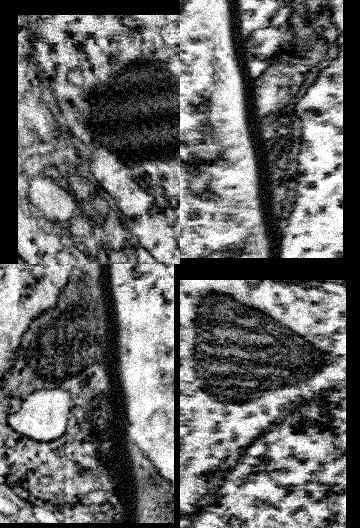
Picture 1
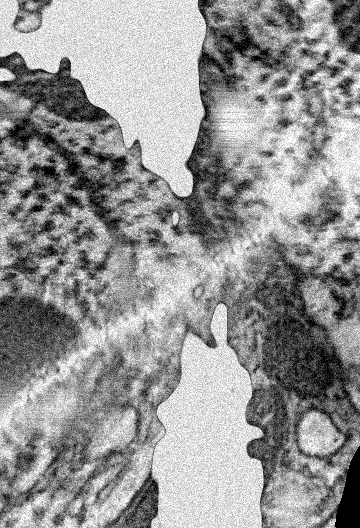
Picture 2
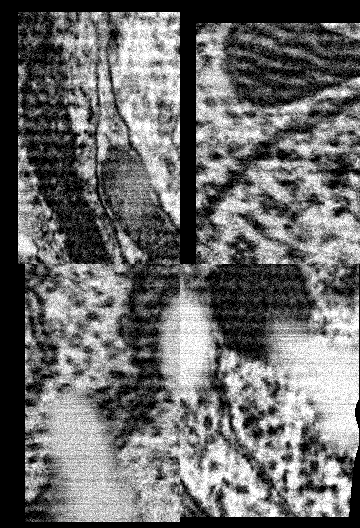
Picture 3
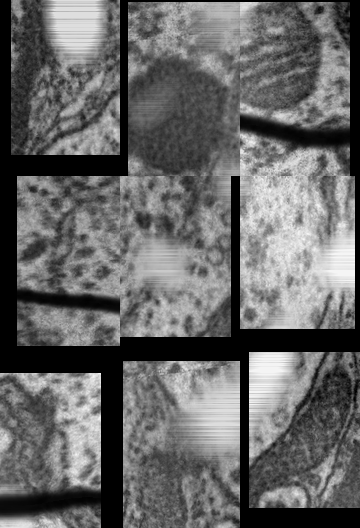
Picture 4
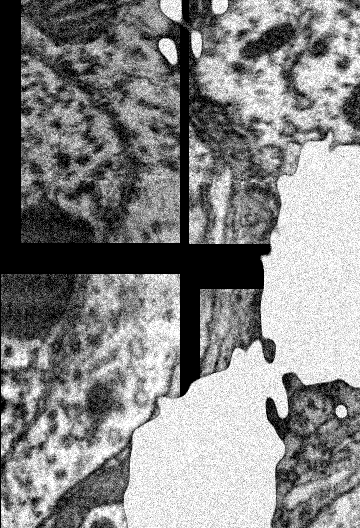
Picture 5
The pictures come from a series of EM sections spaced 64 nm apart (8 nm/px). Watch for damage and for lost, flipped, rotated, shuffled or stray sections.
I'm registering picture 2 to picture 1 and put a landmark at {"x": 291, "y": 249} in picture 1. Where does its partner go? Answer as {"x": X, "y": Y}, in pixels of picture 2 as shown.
{"x": 193, "y": 246}

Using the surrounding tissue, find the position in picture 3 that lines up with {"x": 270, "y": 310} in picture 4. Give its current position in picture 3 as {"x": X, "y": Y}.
{"x": 170, "y": 101}

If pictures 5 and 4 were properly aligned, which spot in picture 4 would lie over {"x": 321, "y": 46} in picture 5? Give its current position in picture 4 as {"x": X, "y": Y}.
{"x": 82, "y": 251}

